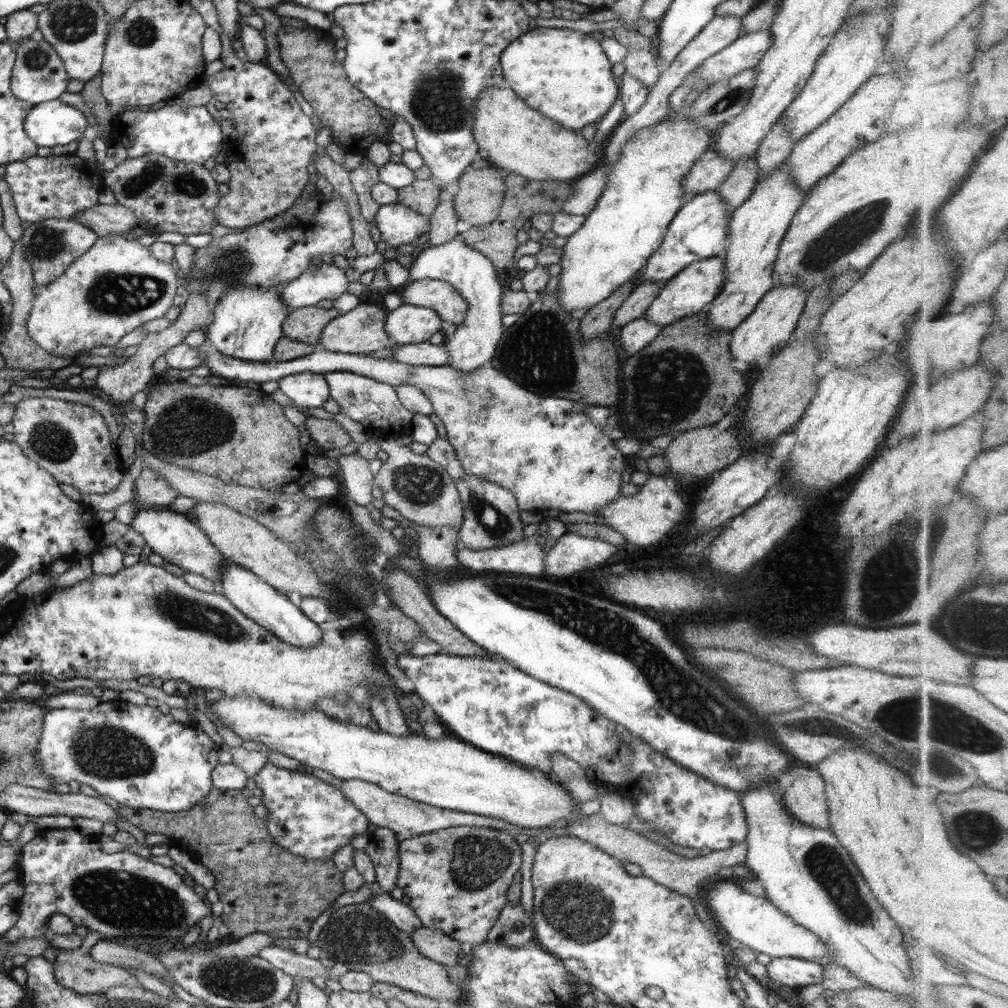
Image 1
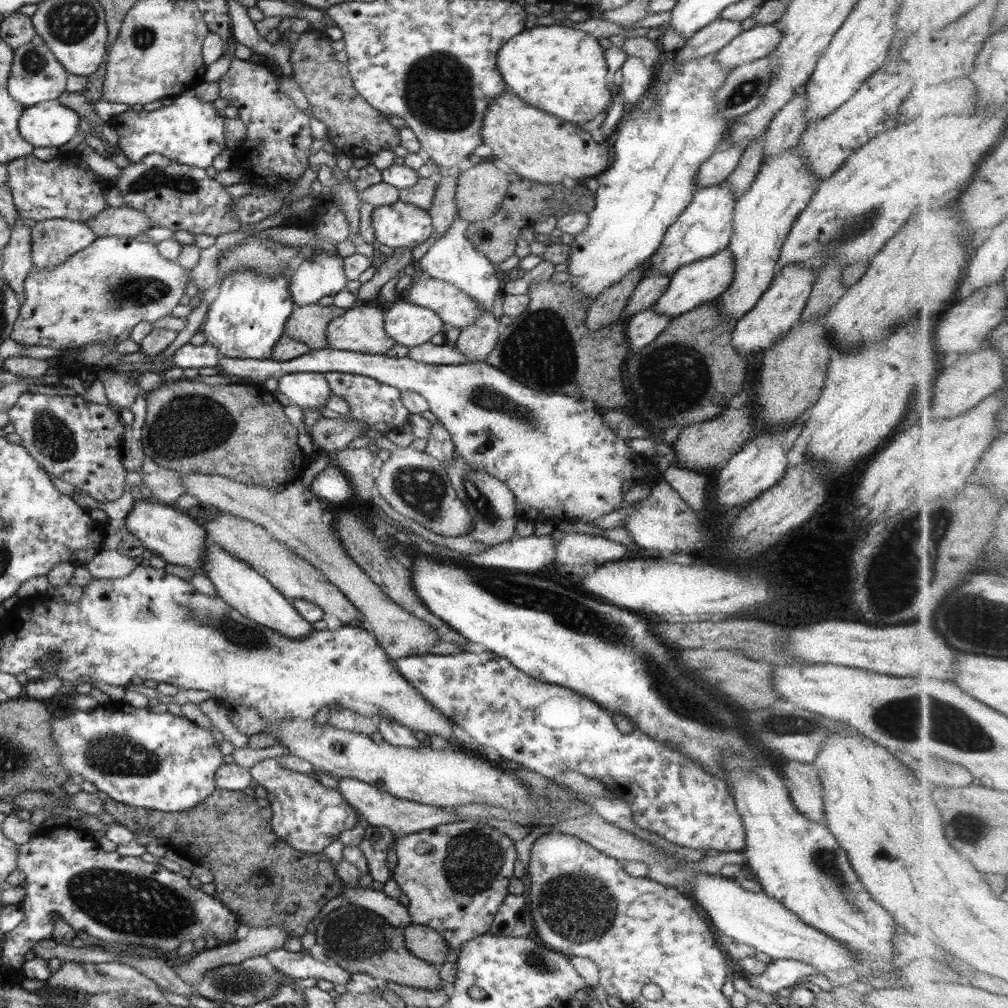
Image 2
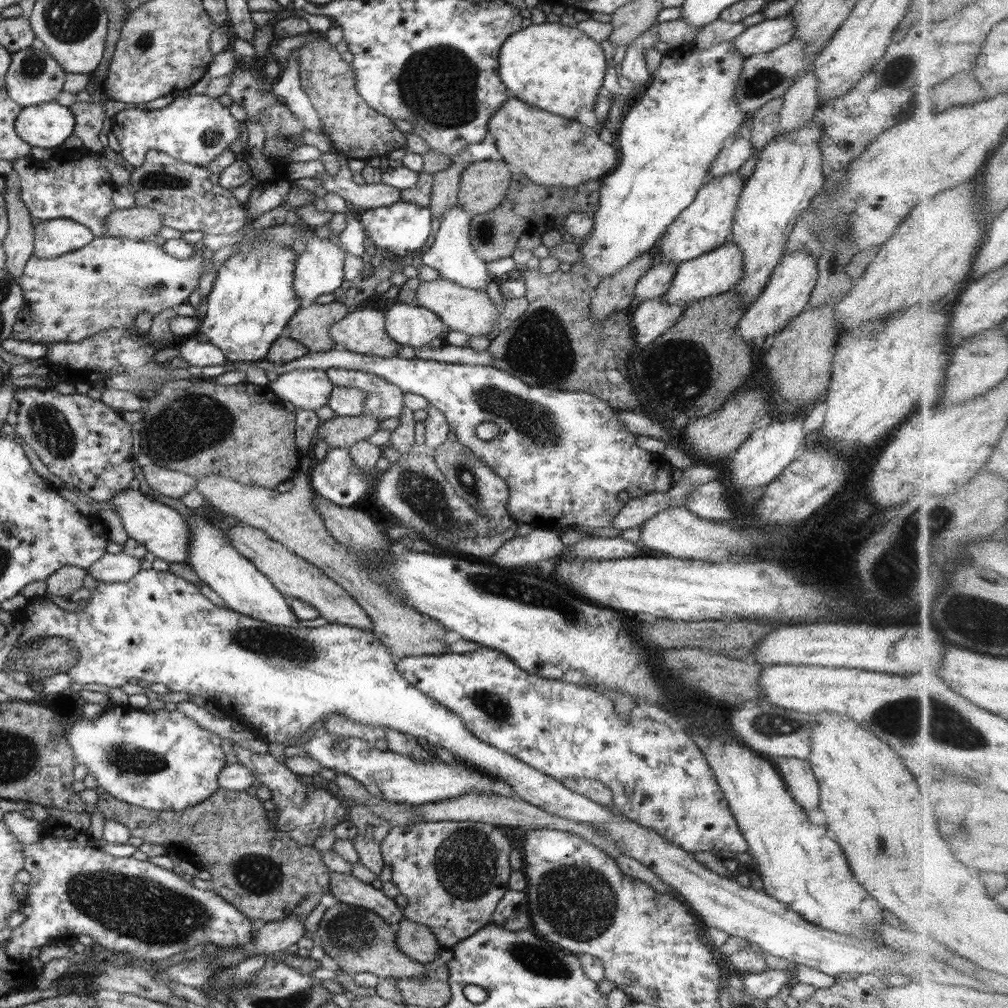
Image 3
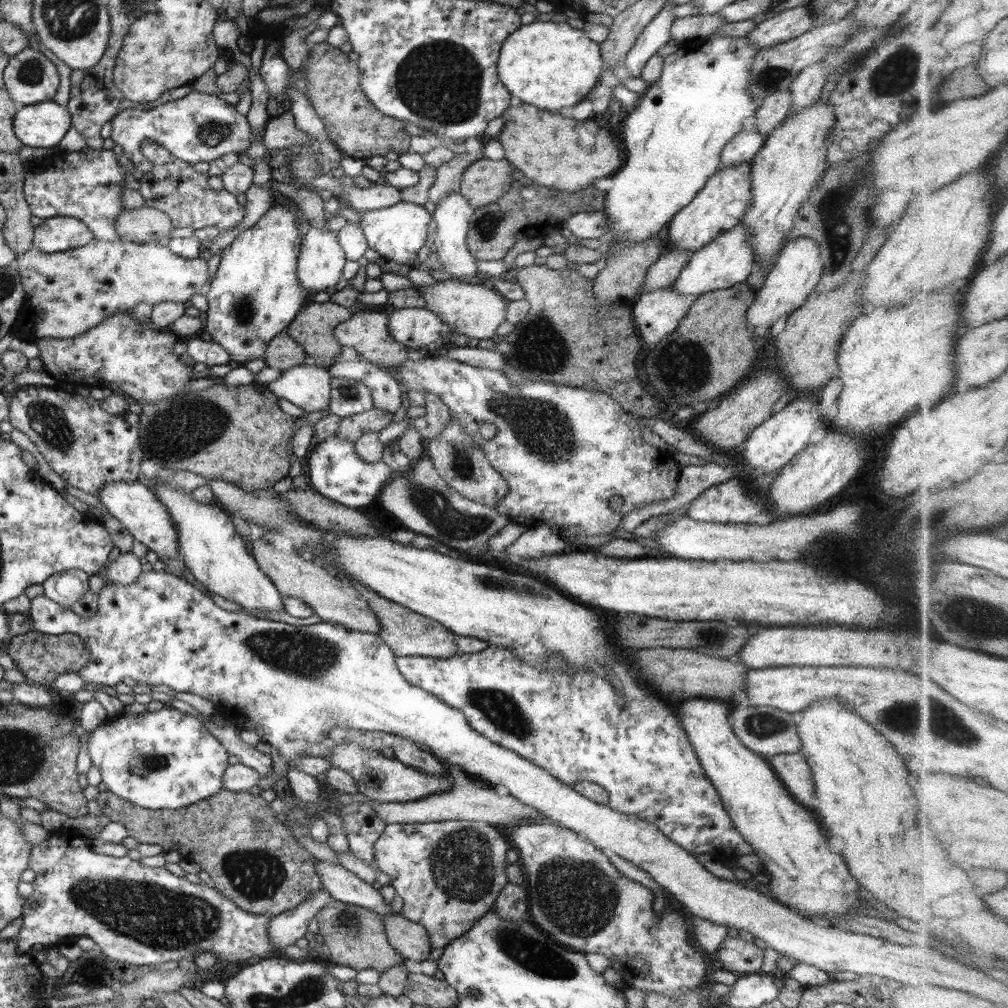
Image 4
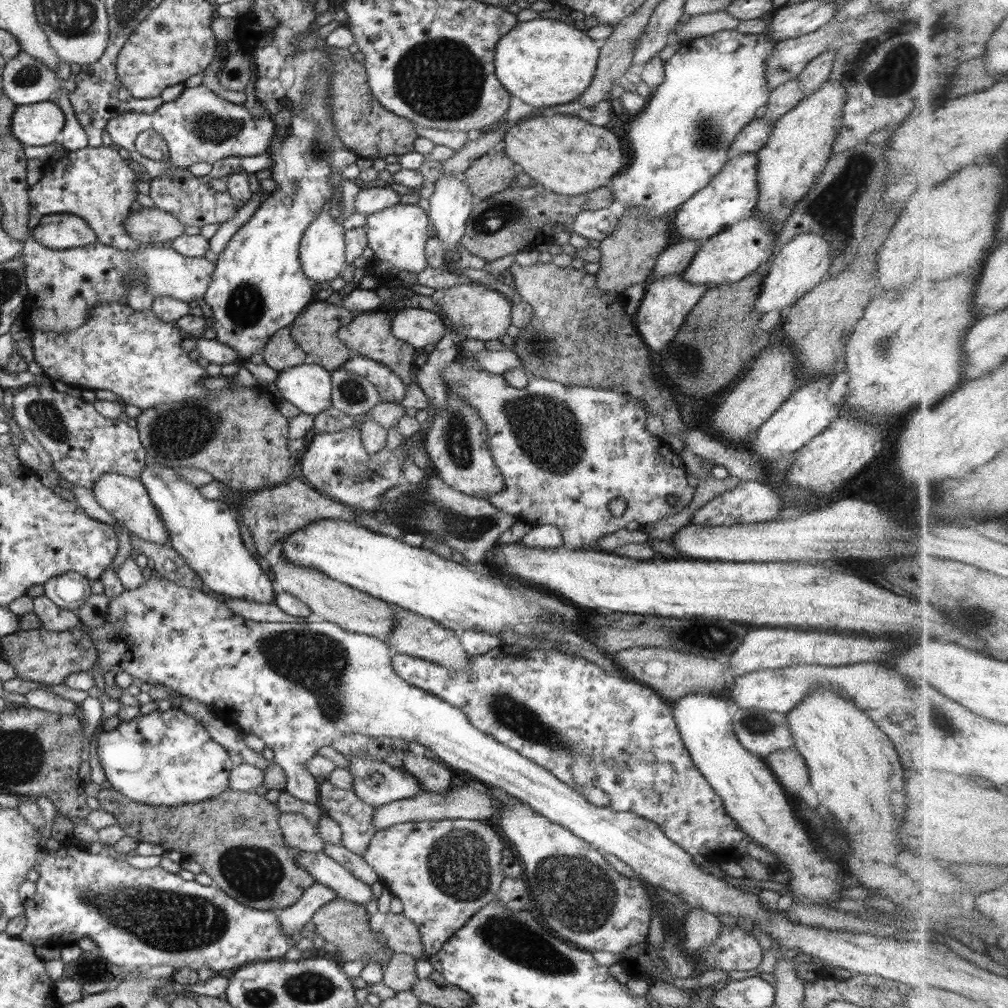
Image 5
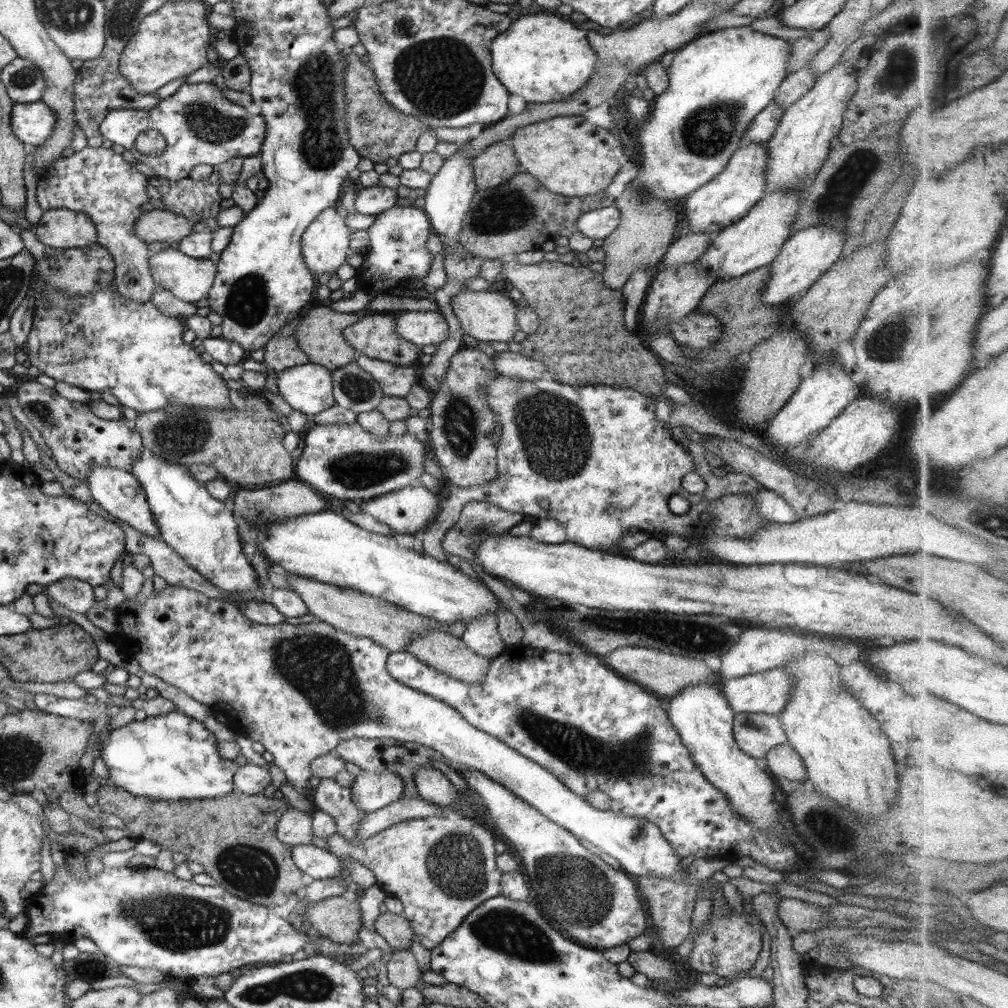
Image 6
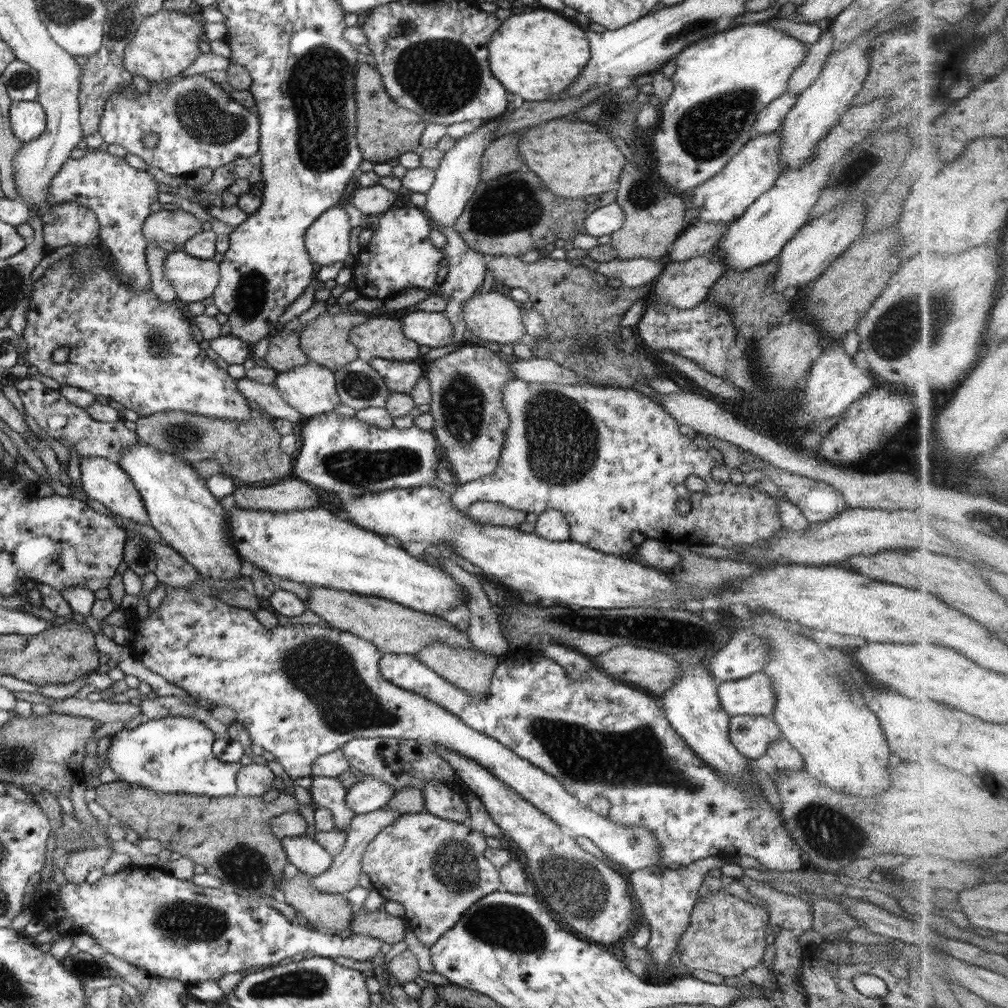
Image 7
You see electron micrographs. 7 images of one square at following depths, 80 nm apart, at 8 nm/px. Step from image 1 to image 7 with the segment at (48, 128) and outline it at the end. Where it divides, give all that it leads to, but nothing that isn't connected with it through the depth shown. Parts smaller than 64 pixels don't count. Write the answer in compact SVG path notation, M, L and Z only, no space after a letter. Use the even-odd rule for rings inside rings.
M14 101L9 110L14 137L23 144L38 140L47 131L47 113L37 101Z

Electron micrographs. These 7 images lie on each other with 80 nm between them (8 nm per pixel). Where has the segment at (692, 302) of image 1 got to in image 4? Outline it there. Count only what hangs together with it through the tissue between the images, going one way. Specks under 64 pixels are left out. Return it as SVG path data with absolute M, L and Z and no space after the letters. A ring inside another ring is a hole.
M738 223L730 232L724 232L722 236L712 240L712 243L695 250L677 276L673 287L682 294L700 296L744 283L750 276L751 268L757 268L755 250L748 244L748 232L744 228L742 223Z

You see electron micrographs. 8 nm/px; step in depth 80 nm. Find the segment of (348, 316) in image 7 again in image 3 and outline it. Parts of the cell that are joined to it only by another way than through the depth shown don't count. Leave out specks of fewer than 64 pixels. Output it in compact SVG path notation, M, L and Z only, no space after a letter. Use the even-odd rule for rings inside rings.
M338 300L328 304L305 303L287 322L282 335L297 340L309 352L328 352L338 348L330 336L329 328L342 320L348 312L350 308Z

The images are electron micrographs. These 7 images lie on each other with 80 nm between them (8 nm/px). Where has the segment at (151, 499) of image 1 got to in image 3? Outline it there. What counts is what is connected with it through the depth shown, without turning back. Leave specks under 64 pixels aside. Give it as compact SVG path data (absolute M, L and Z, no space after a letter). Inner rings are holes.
M143 461L140 476L143 476L154 490L170 498L179 499L194 490L197 485L197 477L182 471L170 470L149 461Z

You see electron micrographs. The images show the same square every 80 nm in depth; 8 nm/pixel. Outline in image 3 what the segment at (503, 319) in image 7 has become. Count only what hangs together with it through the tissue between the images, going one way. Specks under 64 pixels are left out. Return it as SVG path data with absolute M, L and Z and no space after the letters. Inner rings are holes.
M444 278L420 282L415 297L416 305L435 312L444 324L450 326L449 330L460 330L470 336L490 334L494 324L502 316L500 305L495 304L488 293L456 284Z

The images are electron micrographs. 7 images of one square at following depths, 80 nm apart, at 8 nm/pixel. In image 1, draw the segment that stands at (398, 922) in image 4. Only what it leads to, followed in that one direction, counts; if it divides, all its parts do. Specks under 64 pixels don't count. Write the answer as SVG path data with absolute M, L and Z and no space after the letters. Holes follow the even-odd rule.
M424 925L411 932L410 938L422 956L448 968L458 964L458 954L467 949L464 944L446 936L441 930Z

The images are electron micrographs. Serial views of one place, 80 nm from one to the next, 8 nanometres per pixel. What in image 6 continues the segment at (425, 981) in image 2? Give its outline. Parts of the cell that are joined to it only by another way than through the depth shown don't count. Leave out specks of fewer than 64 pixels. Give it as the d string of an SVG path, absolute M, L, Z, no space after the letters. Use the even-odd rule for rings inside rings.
M335 896L305 906L305 916L322 937L337 943L357 943L363 924L358 901Z

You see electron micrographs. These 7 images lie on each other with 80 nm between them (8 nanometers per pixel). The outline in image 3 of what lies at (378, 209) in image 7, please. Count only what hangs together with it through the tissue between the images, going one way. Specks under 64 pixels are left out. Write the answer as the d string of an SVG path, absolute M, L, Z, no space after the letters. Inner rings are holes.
M339 154L338 161L340 162L340 170L336 176L330 176L330 174L325 174L320 178L323 181L323 187L328 192L334 192L338 196L342 196L349 207L355 211L357 214L366 209L375 209L380 207L387 207L391 204L396 204L401 201L400 189L394 188L393 186L388 186L383 182L378 182L378 184L357 184L353 179L353 173L348 167L350 161L346 156Z

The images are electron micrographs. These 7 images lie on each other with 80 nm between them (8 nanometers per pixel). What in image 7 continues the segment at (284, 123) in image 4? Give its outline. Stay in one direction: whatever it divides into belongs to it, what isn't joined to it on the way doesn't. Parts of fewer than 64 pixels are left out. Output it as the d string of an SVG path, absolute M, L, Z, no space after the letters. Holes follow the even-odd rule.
M180 73L150 85L148 92L139 92L134 88L126 90L124 96L110 96L99 124L99 132L103 142L126 148L128 153L142 158L149 167L159 168L173 177L188 178L202 168L214 171L238 158L248 158L259 153L260 120L243 105L232 100L227 87L214 83L205 75L187 76ZM148 135L158 138L154 150L144 144Z

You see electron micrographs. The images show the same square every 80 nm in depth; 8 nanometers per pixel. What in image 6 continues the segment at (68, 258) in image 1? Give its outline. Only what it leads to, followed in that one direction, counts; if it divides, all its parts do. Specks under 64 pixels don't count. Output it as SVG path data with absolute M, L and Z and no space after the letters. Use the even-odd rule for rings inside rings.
M69 208L44 211L33 232L44 245L52 248L84 248L98 242L95 221L87 213Z

